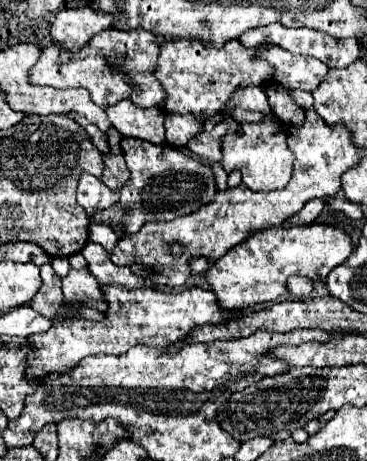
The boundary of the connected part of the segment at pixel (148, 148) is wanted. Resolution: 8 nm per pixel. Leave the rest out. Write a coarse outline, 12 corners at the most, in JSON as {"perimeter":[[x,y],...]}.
{"perimeter":[[122,139],[130,181],[96,221],[136,233],[216,195],[210,167]]}

